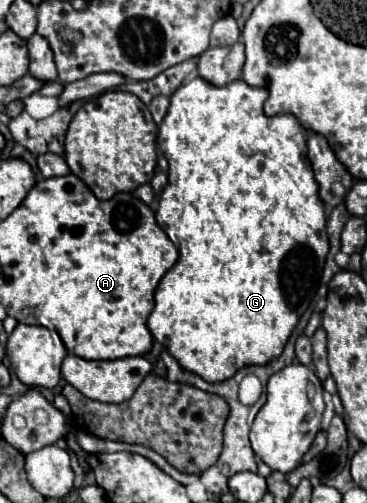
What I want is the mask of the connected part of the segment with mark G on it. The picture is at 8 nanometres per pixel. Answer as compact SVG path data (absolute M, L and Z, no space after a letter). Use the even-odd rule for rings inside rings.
M194 77L192 81L182 83L170 97L168 113L162 119L157 133L157 147L161 153L164 151L168 159L168 185L164 187L160 195L156 221L166 231L166 235L174 241L174 245L180 251L180 257L174 263L174 267L160 279L154 291L154 311L148 317L148 329L156 341L166 341L168 351L176 357L176 361L184 369L200 375L204 381L210 381L210 383L230 379L244 365L266 365L270 359L282 353L294 325L298 323L298 317L306 311L306 307L314 299L314 293L322 277L324 259L328 253L326 211L318 195L318 183L314 179L314 173L306 155L308 149L306 149L304 127L290 113L266 117L262 111L262 105L266 99L268 99L266 89L250 87L242 79L232 81L224 87L216 87L202 77Z

